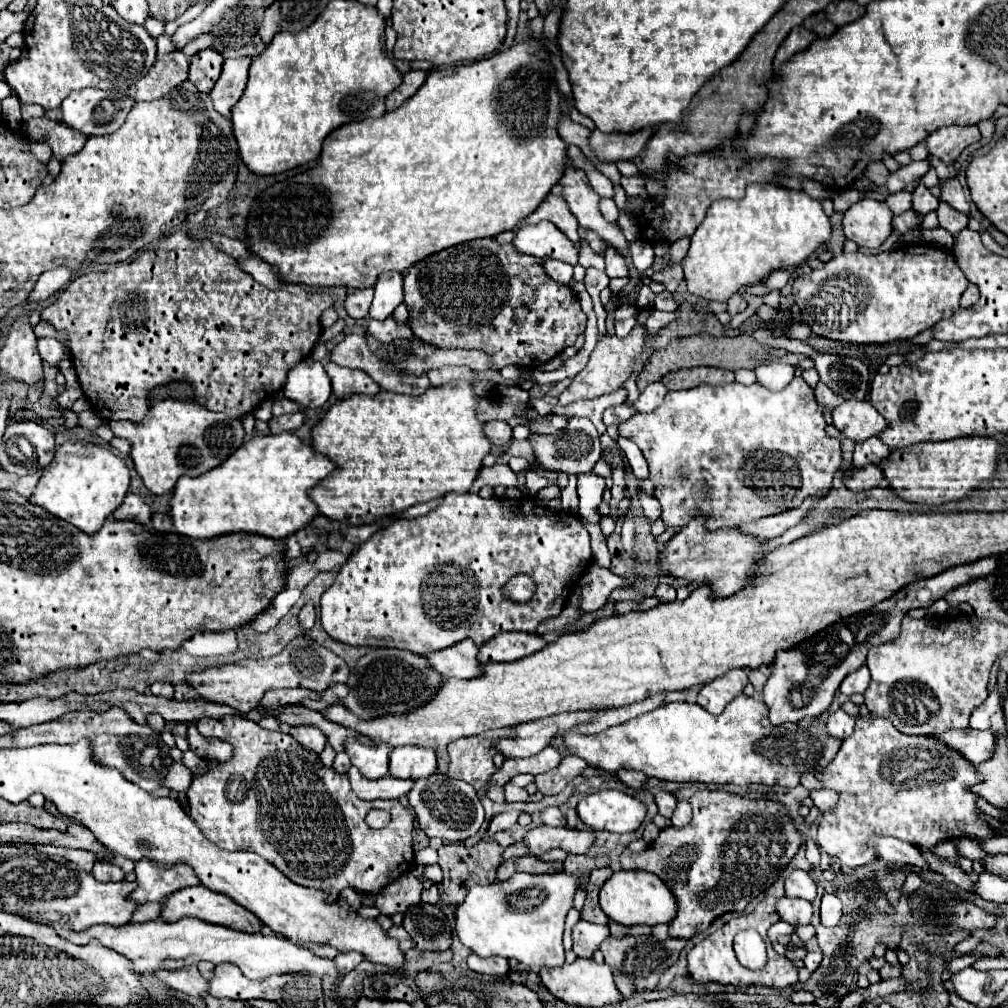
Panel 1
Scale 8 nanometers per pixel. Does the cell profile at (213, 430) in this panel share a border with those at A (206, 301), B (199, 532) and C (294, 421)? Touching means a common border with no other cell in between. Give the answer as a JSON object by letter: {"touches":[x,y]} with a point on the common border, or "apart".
{"A":{"touches":[216,411]},"B":{"touches":[211,469]},"C":"apart"}

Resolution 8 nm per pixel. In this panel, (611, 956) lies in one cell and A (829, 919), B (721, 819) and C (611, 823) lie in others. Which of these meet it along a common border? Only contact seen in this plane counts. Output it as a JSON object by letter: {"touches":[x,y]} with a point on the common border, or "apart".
{"A":"apart","B":{"touches":[678,937]},"C":"apart"}

